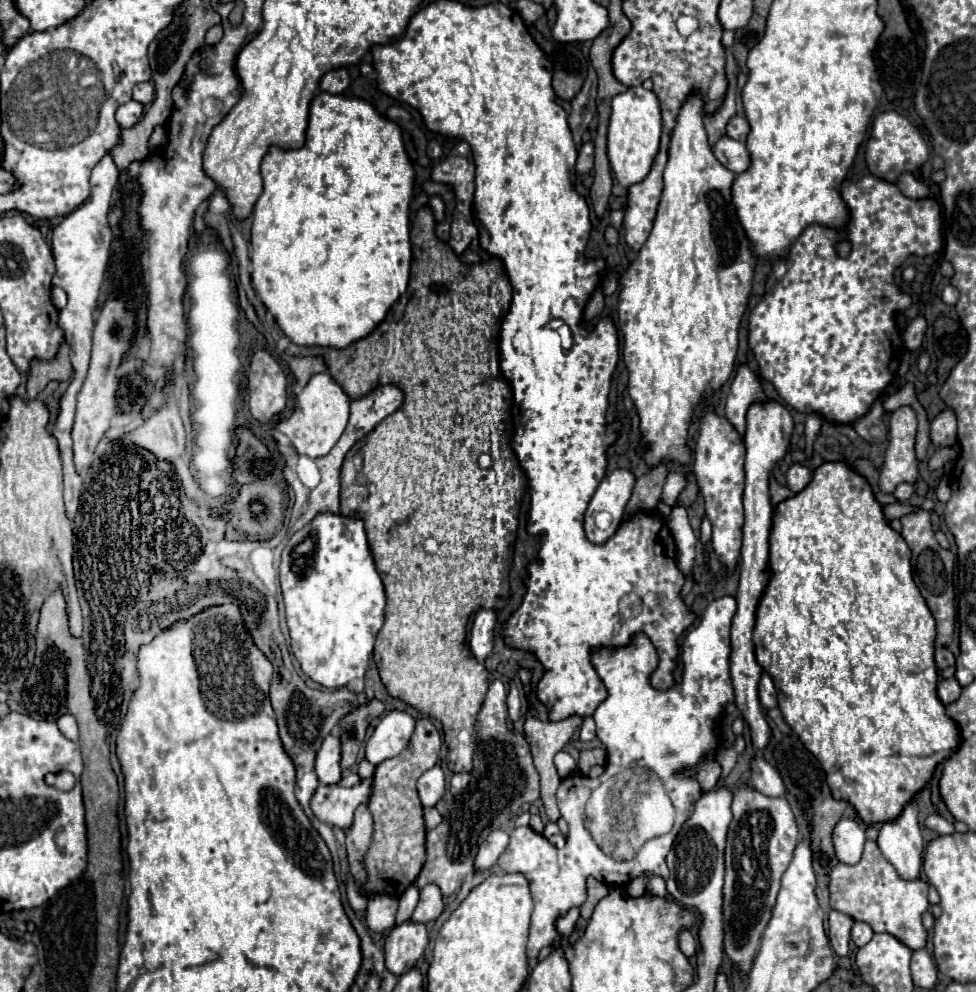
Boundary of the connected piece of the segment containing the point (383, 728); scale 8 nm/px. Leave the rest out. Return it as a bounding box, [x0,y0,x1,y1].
[365,710,415,764]

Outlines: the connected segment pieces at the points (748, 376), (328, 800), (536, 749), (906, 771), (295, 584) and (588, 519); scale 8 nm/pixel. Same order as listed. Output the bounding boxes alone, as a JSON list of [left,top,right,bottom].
[[725,364,765,434],[311,778,371,830],[523,704,583,822],[753,460,959,822],[281,512,385,688],[583,470,635,544]]

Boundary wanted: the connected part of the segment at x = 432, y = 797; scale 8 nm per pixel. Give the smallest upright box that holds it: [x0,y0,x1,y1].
[417,766,445,806]

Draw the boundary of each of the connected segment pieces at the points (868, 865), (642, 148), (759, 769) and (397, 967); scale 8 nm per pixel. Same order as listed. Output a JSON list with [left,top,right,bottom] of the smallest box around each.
[[829,840,929,950],[607,86,661,188],[751,756,785,796],[385,922,429,976]]

